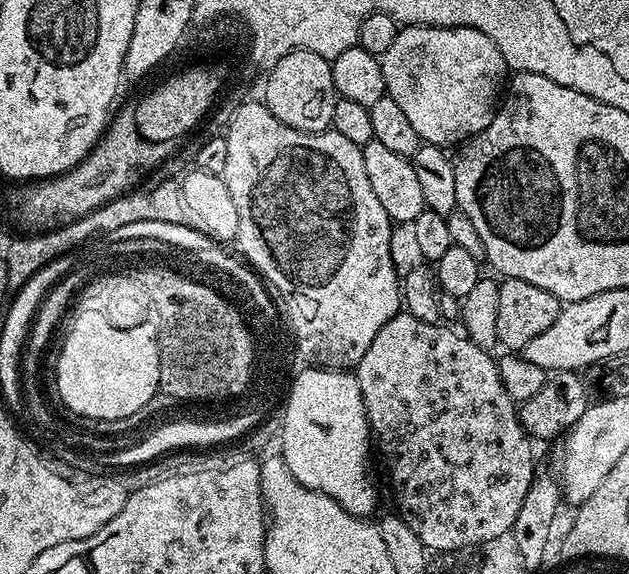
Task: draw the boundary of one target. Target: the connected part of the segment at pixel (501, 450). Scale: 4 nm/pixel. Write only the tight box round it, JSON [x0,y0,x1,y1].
[355,312,535,553]

